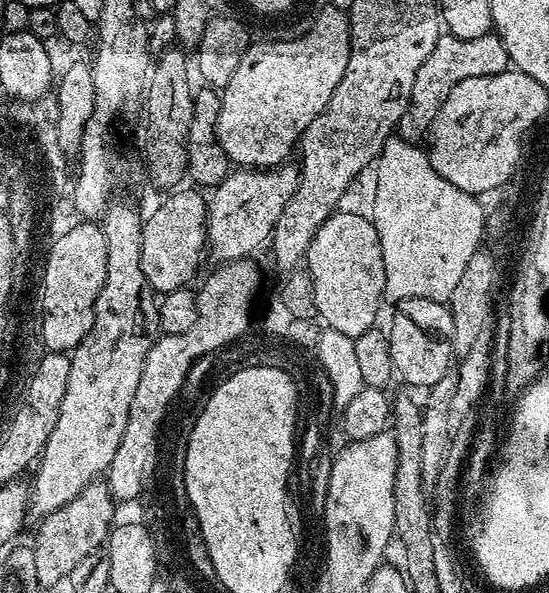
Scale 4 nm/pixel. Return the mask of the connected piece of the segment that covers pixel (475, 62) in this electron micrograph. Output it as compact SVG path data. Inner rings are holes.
M450 34L440 35L438 42L429 53L431 60L427 61L427 68L417 70L417 78L413 78L413 90L409 94L409 106L405 106L405 114L401 114L397 125L397 135L403 140L419 142L430 133L433 118L437 118L437 110L449 98L449 90L457 86L465 78L478 76L480 72L491 72L497 68L497 74L508 71L509 61L507 51L502 42L473 42L473 38L457 38ZM493 44L493 52L491 52ZM497 64L497 66L495 66Z

